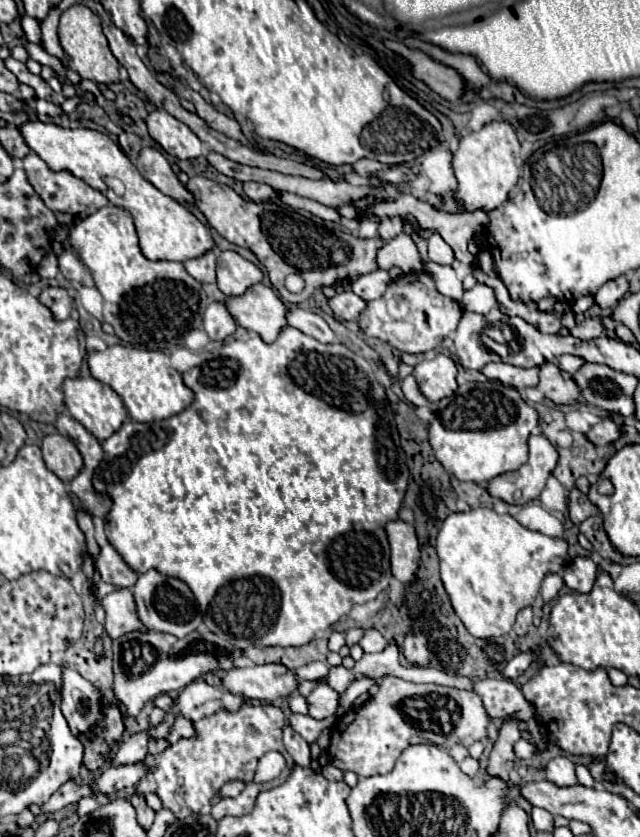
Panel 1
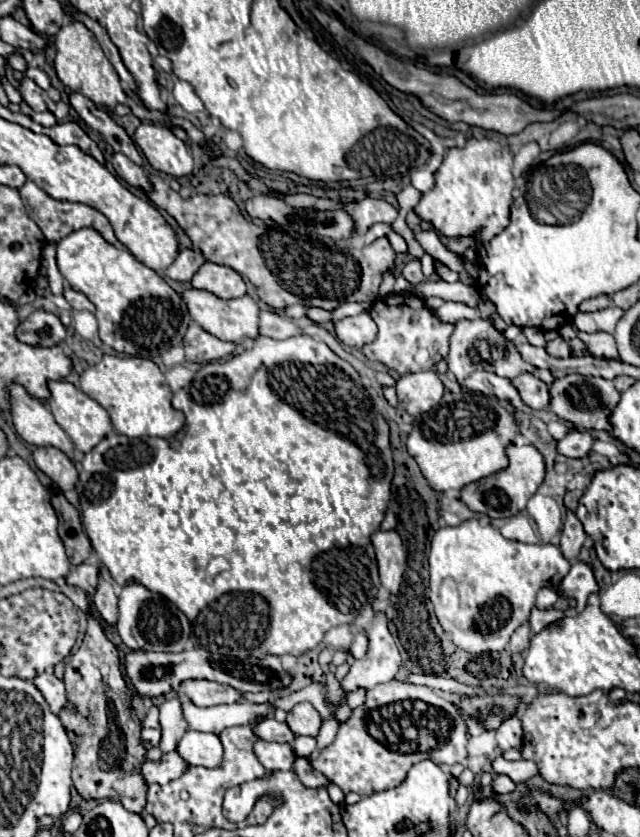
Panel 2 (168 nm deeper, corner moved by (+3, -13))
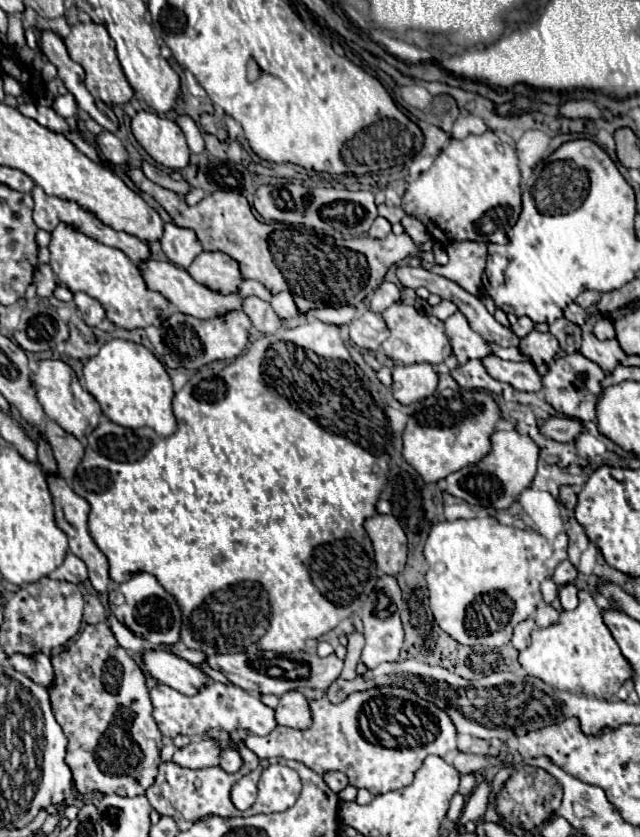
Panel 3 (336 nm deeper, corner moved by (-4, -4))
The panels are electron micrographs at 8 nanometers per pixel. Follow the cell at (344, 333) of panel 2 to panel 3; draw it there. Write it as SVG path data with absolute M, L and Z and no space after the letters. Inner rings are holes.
M367 311L363 317L355 319L349 325L349 335L355 345L369 349L369 351L377 351L381 343L389 337L389 329L379 315Z

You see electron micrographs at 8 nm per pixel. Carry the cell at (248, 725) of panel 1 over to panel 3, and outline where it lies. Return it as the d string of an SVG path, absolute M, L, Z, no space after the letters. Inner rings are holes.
M233 731L229 733L235 741L237 741L237 751L243 757L243 767L229 775L225 773L221 767L207 767L207 769L187 769L181 765L175 765L173 761L163 761L159 765L159 775L155 777L153 787L147 791L147 798L150 805L160 815L183 815L185 821L199 821L201 817L209 817L209 815L221 815L221 817L241 817L245 815L243 811L239 811L233 803L231 803L231 787L245 775L251 773L253 769L259 767L259 759L257 755L253 755L253 751L249 751L243 745L243 739L249 735L247 731Z

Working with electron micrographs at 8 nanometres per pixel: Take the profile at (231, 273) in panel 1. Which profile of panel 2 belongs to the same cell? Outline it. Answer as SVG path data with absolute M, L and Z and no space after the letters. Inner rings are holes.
M206 262L196 272L196 276L192 278L192 286L198 290L212 292L222 300L230 300L246 294L246 282L238 272L234 272L228 266L212 264L212 262Z

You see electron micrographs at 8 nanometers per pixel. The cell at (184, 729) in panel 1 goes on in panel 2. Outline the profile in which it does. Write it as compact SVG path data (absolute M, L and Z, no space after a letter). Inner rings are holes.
M186 732L176 752L192 766L206 766L216 768L222 760L222 744L216 734L204 734L204 732Z

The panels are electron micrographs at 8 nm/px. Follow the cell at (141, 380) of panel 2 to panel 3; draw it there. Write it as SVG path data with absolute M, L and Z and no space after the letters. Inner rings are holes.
M125 339L107 341L99 353L85 363L83 377L87 391L97 399L103 415L113 423L129 429L151 427L161 437L175 433L177 421L171 409L171 379L165 365L143 345Z

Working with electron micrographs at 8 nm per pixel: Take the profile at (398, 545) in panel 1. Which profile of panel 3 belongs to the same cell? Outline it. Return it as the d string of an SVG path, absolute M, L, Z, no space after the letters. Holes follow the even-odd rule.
M375 515L363 523L375 551L377 567L387 575L397 575L405 567L407 537L393 515Z

